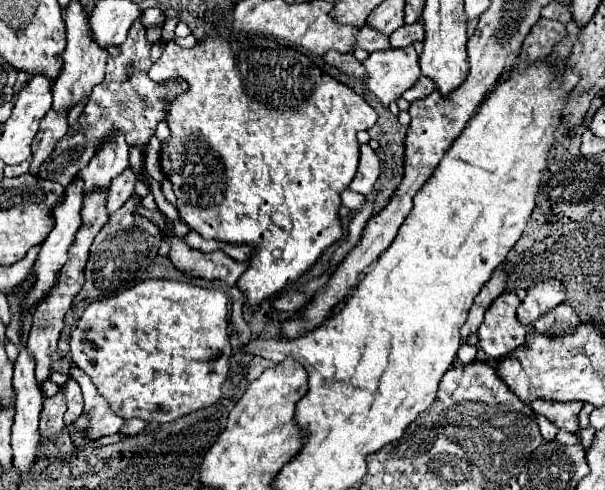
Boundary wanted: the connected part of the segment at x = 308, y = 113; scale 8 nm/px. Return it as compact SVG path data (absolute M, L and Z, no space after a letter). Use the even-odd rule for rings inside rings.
M208 36L202 44L198 44L194 50L186 50L176 44L166 44L162 56L152 64L150 70L166 70L170 72L170 78L184 78L188 82L188 90L180 96L176 96L176 102L170 106L168 126L170 126L170 140L168 144L162 144L160 150L160 166L162 172L170 178L174 184L174 192L178 196L178 212L182 220L194 228L202 238L216 238L226 240L230 244L248 244L254 248L254 254L248 262L248 270L238 278L236 286L246 294L246 302L250 308L260 306L266 298L274 296L276 292L284 290L292 282L296 282L304 272L308 272L316 260L322 256L322 252L336 244L342 238L342 224L338 210L342 206L340 194L350 186L356 168L358 168L358 140L356 132L368 130L378 120L372 106L362 100L358 94L354 94L348 86L340 84L338 80L330 78L328 74L322 74L320 68L316 68L308 56L302 52L296 52L288 46L282 46L278 42L266 40L266 38L248 38L242 42L224 42L218 36Z

